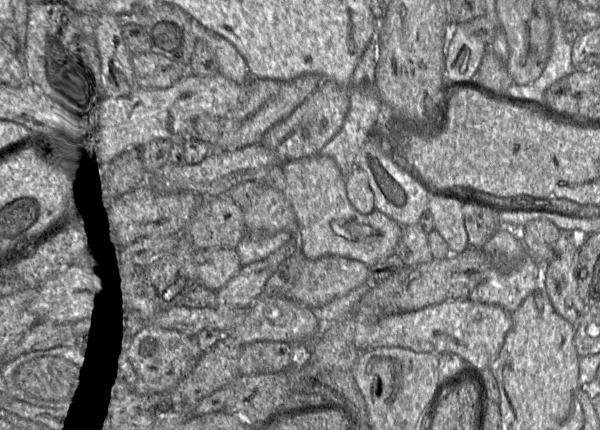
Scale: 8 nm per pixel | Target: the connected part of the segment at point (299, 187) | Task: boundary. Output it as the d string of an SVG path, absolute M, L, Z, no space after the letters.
M317 154L281 164L286 179L285 197L291 205L298 223L298 235L302 254L307 259L338 256L358 260L367 266L384 262L391 254L402 235L403 227L386 214L374 210L370 214L359 213L350 203L346 192L346 178L336 162Z

